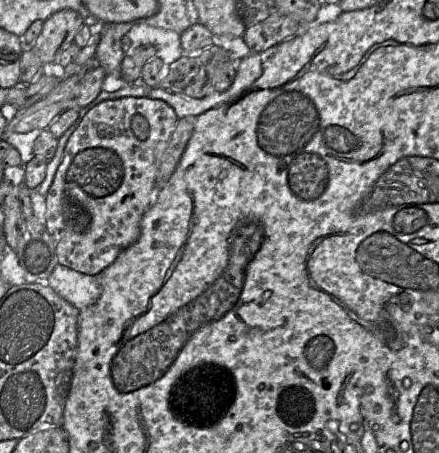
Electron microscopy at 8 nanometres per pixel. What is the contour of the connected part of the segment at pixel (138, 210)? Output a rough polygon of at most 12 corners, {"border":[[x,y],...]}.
{"border":[[106,100],[46,196],[58,263],[98,275],[140,236],[163,100]]}

